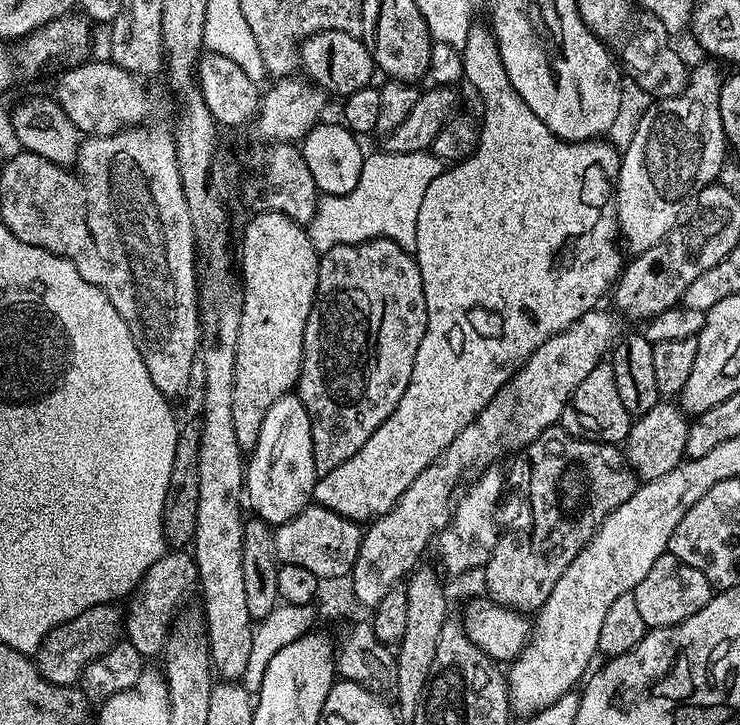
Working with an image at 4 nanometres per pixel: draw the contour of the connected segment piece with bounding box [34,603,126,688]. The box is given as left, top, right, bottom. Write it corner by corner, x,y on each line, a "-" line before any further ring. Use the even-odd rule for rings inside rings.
115,603
99,604
58,626
47,636
40,645
39,652
35,653
34,663
40,673
51,684
57,684
63,688
71,688
79,685
84,678
86,666
94,662
98,657
106,655
115,644
121,643
126,632
126,616
120,612

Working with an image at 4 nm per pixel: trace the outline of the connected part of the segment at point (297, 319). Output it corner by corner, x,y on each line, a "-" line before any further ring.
260,210
257,213
244,228
240,248
238,244
238,268
244,271
244,280
242,276
238,346
234,358
234,434
238,438
241,452
245,454
251,453
256,447
266,410
270,410
270,406
274,406
278,398
289,395
300,380
302,342
320,269
320,256
301,225
295,224
289,216
284,216
281,212

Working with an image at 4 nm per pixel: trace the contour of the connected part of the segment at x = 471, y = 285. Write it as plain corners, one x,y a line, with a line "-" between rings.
473,23
462,49
464,80
467,83
472,83
476,87
477,94
484,99
484,120
482,119
480,124
480,145
468,159
453,163
449,167
452,168
449,172
448,169
441,171
440,176
434,178
434,182
430,182
430,187
422,198
422,206
418,210
418,230
416,231
414,255
416,265
420,267
422,286
426,294
428,329
422,338
422,346
418,346
418,354
412,362
410,386
406,386
406,394
402,394
402,402
398,402
394,414
390,414
390,418
386,418
386,422
382,422
382,426
378,426
378,430
374,430
374,434
370,434
366,446
362,446
362,450
358,450
358,454
354,454
354,458
346,458
346,462
342,462
342,466
334,466
334,470
323,473
317,479
312,491
313,501
319,507
329,508
331,512
345,516
347,520
371,522
377,516
389,512
398,502
398,498
402,498
402,494
406,494
410,482
414,482
414,478
418,478
418,474
422,474
422,470
429,468
448,449
454,442
454,438
458,438
458,434
462,434
465,426
476,420
480,411
492,401
494,394
498,394
498,390
502,390
505,382
512,379
512,375
527,362
530,354
534,354
534,350
538,350
538,346
542,346
547,340
554,338
554,334
558,334
574,322
578,322
578,318
582,318
582,314
593,311
599,305
596,303
607,292
609,295
610,289
615,285
622,271
622,260
620,264
620,250
622,252
622,248
618,243
621,239
620,222
616,217
614,184
610,179
620,175
621,153
615,152
610,145
604,144
608,142
603,139
584,140
580,144
572,144
569,140
559,140
548,129
546,122
542,122
542,118
538,118
538,114
534,114
534,110
530,110
530,106
526,106
526,102
522,102
518,90
514,90
514,86
506,74
506,66
500,57
500,43
496,40
496,34
487,23
484,24

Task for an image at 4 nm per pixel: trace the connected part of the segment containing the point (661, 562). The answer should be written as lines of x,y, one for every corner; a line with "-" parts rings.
671,554
660,556
658,562
654,562
654,566
650,568
650,574
646,574
646,578
633,592
638,611
649,629
669,628
681,624
683,620
698,614
698,610
707,606
713,595
714,586
708,581
706,574
702,574
702,570
682,562

